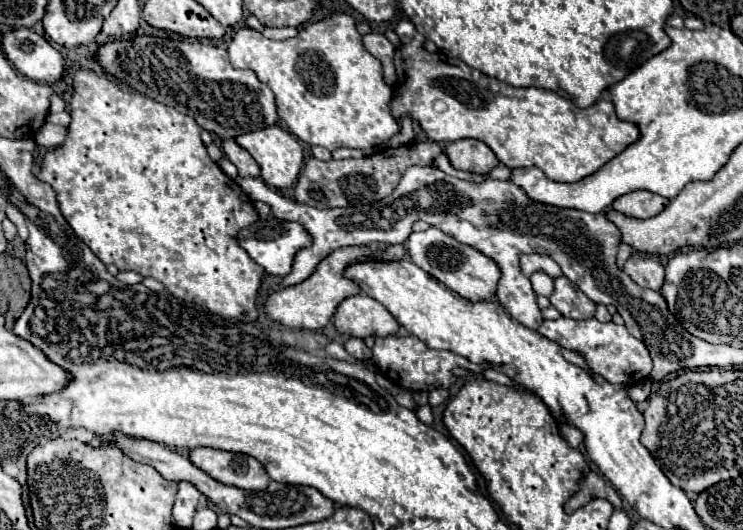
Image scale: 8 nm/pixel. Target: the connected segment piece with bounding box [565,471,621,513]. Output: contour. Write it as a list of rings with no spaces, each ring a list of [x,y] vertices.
[[[587,471],[579,479],[579,491],[565,501],[565,511],[569,513],[571,509],[583,507],[591,497],[603,497],[603,499],[609,499],[613,503],[613,507],[621,507],[619,493],[603,477],[599,477],[595,471]]]

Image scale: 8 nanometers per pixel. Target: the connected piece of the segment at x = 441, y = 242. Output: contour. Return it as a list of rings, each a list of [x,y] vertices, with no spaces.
[[[429,227],[427,231],[421,233],[411,233],[411,237],[405,243],[409,257],[415,265],[421,265],[421,269],[425,269],[431,277],[435,277],[437,281],[441,281],[445,287],[449,287],[451,291],[455,291],[457,295],[465,297],[467,301],[495,301],[497,299],[497,283],[501,277],[499,265],[483,255],[481,251],[477,251],[471,245],[459,243],[455,237],[443,233],[437,227]]]

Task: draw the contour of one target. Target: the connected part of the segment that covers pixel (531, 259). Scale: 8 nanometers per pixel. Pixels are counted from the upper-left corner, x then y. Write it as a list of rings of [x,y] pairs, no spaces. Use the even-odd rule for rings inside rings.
[[[529,253],[529,255],[521,255],[521,271],[523,275],[531,275],[535,271],[545,271],[549,273],[551,277],[559,277],[561,275],[561,269],[559,265],[547,257],[547,255],[537,255],[537,253]]]

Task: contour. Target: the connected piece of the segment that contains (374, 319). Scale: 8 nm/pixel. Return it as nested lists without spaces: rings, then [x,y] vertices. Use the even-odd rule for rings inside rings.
[[[365,293],[341,301],[335,311],[333,323],[339,333],[359,339],[365,339],[369,335],[389,337],[397,335],[399,331],[399,323],[393,319],[393,315]]]

